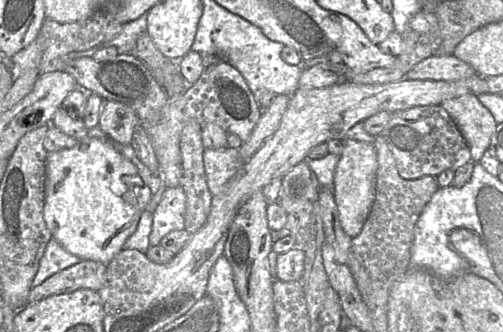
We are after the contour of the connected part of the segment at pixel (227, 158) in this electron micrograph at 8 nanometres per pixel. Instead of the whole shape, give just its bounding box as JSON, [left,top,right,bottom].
[203,146,245,195]

